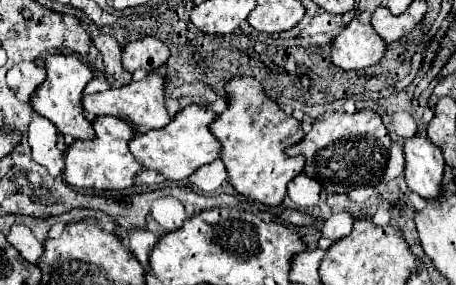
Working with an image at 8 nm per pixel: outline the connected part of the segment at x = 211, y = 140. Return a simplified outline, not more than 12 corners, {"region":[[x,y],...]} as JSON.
{"region":[[186,106],[130,152],[170,182],[220,156],[216,114]]}

